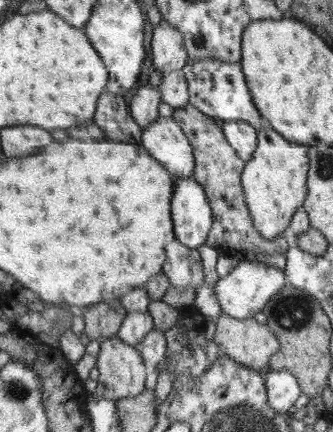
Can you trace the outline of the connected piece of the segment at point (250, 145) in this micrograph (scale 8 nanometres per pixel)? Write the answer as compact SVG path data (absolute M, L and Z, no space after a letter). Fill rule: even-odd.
M226 121L223 123L223 130L228 143L235 148L240 159L248 162L254 158L259 146L259 131L256 127L243 121Z

